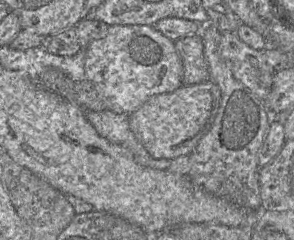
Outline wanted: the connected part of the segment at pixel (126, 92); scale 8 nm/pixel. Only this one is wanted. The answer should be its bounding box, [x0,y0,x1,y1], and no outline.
[85,25,183,114]

